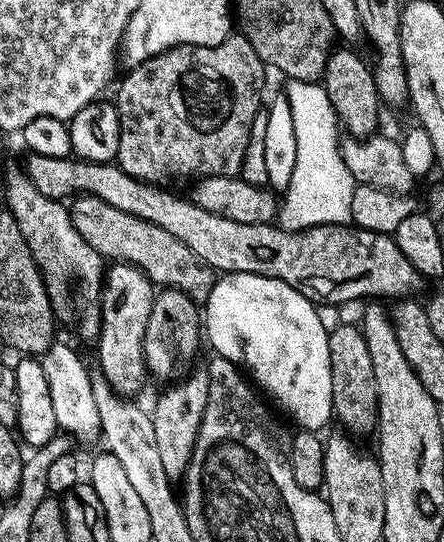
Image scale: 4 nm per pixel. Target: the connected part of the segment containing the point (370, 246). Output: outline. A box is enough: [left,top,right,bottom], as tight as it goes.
[22,152,418,305]

